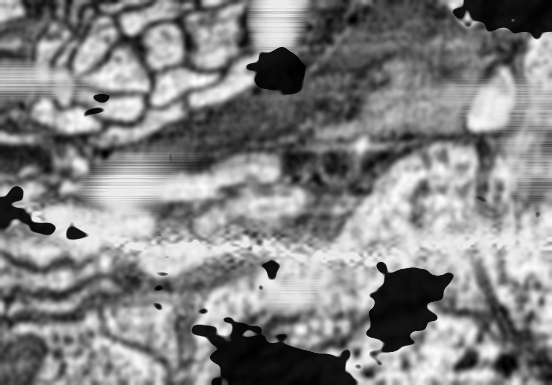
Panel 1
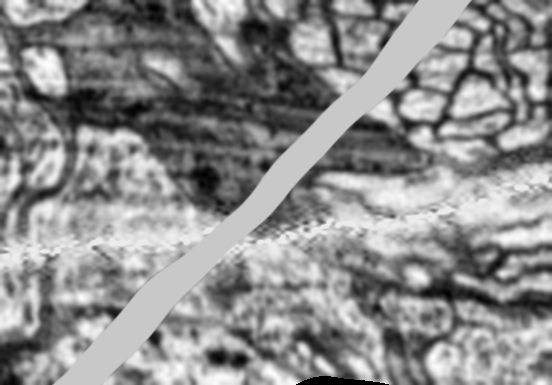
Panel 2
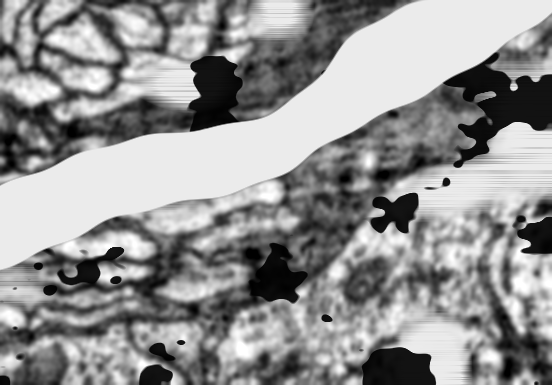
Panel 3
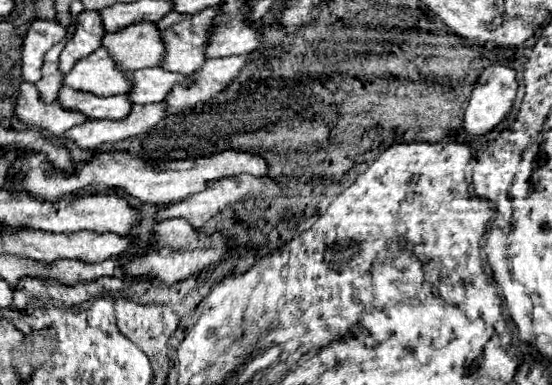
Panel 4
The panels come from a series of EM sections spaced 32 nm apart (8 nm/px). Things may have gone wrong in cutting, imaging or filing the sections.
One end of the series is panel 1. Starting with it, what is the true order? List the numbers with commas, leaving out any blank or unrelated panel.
1, 3, 4, 2

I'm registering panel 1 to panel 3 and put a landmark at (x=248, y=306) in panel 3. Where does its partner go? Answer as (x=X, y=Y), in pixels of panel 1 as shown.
(x=224, y=279)

